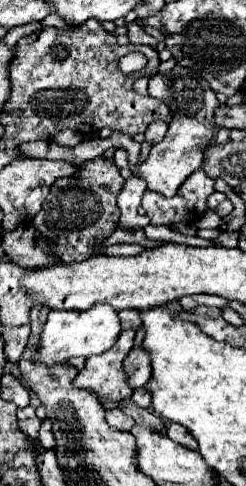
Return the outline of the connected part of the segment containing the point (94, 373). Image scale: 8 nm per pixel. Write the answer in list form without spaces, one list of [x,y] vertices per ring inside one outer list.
[[[127,329],[117,339],[117,345],[109,349],[109,353],[89,357],[85,369],[79,371],[75,383],[81,389],[91,389],[97,393],[101,401],[121,401],[133,395],[133,387],[127,383],[127,373],[123,369],[123,361],[133,347],[135,331]]]

